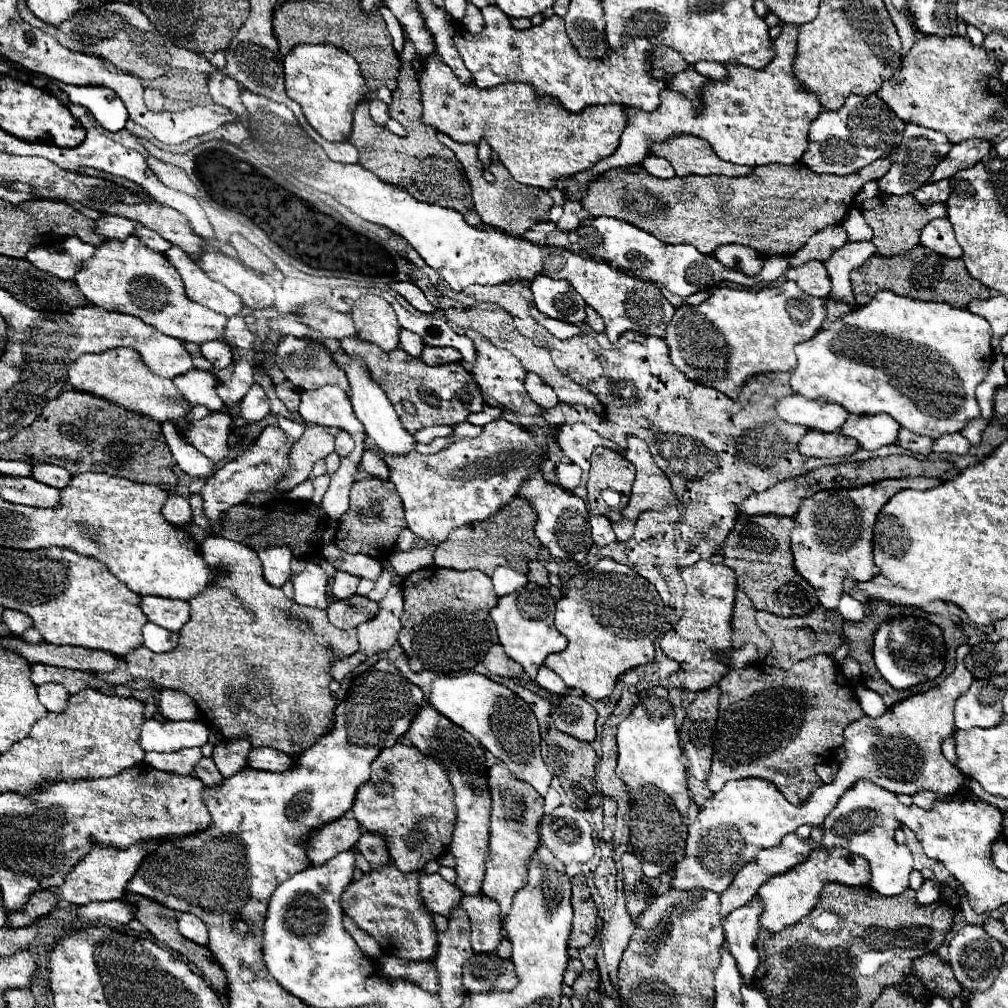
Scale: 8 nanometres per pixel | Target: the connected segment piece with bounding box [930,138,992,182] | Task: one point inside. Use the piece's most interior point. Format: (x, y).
(964, 154)

